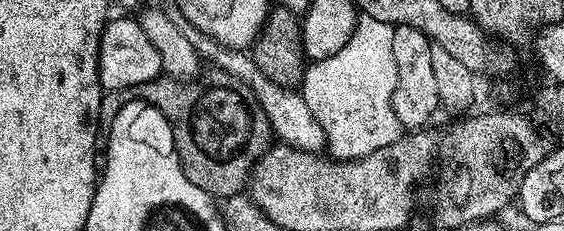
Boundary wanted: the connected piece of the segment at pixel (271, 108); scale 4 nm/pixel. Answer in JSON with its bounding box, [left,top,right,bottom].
[181,22,327,153]

